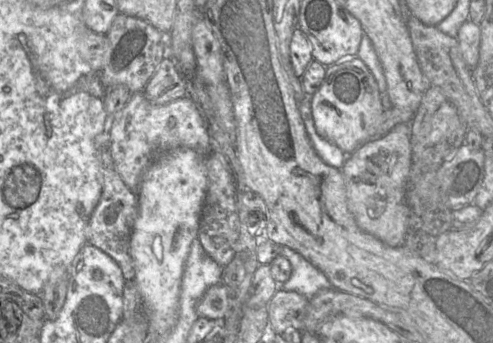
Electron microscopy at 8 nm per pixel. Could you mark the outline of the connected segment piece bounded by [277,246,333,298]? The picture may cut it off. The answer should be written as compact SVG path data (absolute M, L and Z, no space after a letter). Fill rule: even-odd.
M281 246L279 255L289 260L292 266L292 274L285 283L277 282L277 290L295 291L311 298L321 290L333 287L322 271L295 250Z

